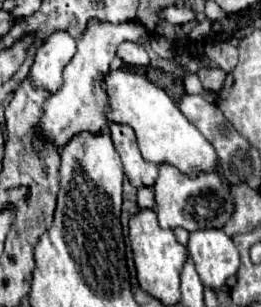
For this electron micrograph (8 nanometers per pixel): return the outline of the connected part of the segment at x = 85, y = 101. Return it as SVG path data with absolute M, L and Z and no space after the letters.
M89 19L85 33L77 41L77 53L69 61L69 65L63 71L63 87L49 95L49 99L43 105L43 119L41 119L41 137L51 139L57 149L61 149L75 133L89 131L89 133L101 133L107 121L107 97L103 97L103 87L99 85L99 77L107 73L111 59L115 57L115 51L119 43L123 41L137 41L137 43L149 43L151 35L139 21L127 21L127 23L107 23L101 19Z

